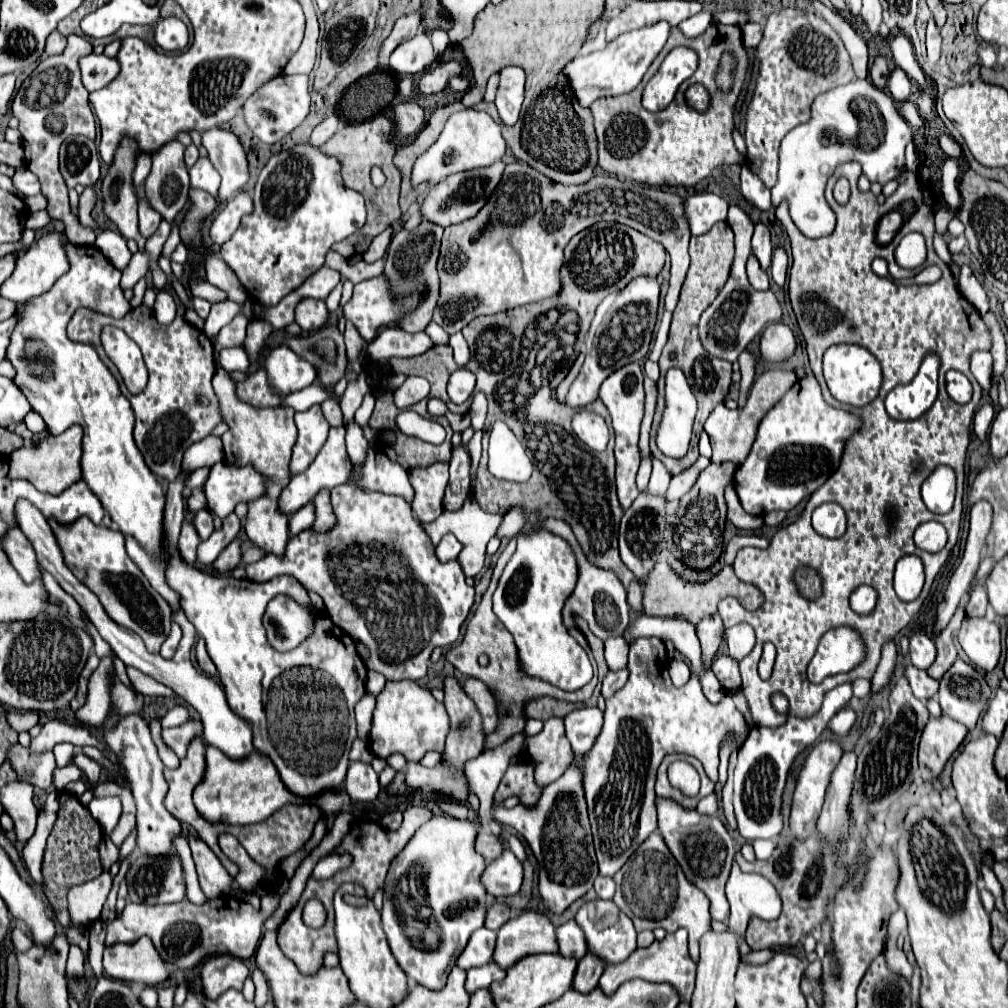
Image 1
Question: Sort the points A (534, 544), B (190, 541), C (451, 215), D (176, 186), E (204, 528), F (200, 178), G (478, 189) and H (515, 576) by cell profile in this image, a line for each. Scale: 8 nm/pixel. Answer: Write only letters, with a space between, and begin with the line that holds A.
A H
B
C G
D
E
F

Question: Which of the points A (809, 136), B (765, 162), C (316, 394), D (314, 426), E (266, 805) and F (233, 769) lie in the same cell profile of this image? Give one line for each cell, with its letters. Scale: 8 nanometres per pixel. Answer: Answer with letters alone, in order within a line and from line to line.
A
B
C
D
E F

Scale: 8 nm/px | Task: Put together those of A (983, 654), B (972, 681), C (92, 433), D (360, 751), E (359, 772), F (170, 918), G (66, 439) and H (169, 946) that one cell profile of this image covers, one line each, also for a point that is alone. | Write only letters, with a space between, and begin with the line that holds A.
A
B
C
D
E
F H
G

